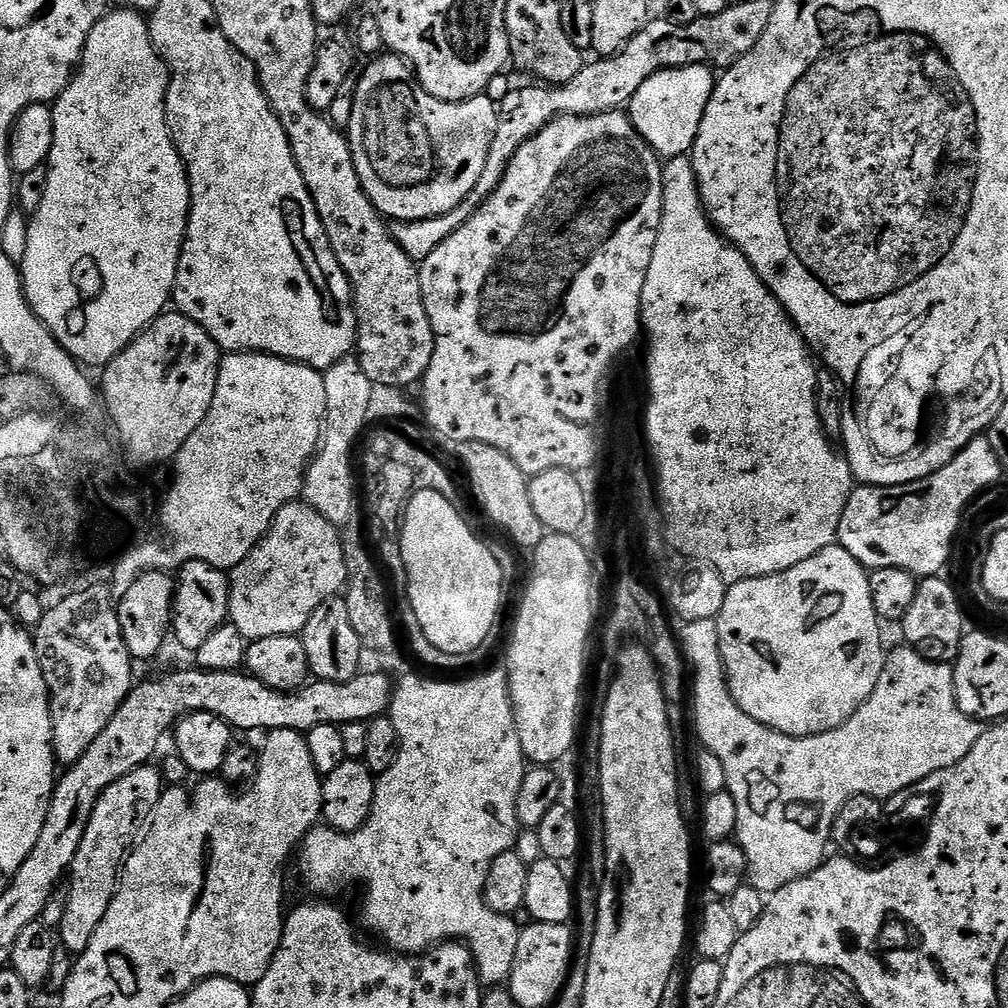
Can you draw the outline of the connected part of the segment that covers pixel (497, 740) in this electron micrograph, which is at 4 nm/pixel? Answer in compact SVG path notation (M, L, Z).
M503 671L500 672L488 672L485 676L472 676L469 680L427 680L424 676L404 676L399 681L398 679L394 684L394 691L392 694L392 706L390 709L390 715L394 722L394 730L398 730L400 735L400 749L396 755L396 761L394 766L390 766L390 770L379 773L376 782L376 793L374 794L374 806L370 810L370 818L366 823L358 830L353 832L337 832L335 828L327 826L317 826L312 828L304 835L303 844L298 848L298 860L300 856L300 872L308 879L308 884L316 892L321 892L321 897L332 898L335 892L340 892L343 888L348 888L351 884L361 884L364 887L364 905L360 908L360 920L373 932L376 936L381 936L385 940L387 947L396 954L423 954L438 944L445 942L463 942L472 949L472 955L476 957L476 970L480 973L480 983L484 986L504 986L507 985L510 974L514 970L514 954L518 954L518 938L520 937L521 925L515 924L515 919L512 916L503 916L498 914L494 910L490 910L490 906L486 902L484 897L484 891L486 890L486 878L490 875L490 866L494 866L494 858L498 858L498 854L506 854L513 851L516 847L516 837L521 831L521 824L519 818L516 816L516 803L518 802L519 790L522 787L524 775L526 773L526 761L524 758L524 751L522 750L522 742L518 738L518 726L516 725L516 715L512 709L512 695L508 689L508 678Z

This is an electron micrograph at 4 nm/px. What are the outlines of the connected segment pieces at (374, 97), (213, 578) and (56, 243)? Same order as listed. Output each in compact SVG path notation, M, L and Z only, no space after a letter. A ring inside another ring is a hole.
M381 54L367 65L358 82L353 114L346 129L348 144L354 154L358 178L380 215L389 221L434 218L454 210L474 190L494 130L498 126L498 108L487 94L469 100L439 100L416 79L413 65L395 54Z
M185 560L179 565L180 576L175 577L176 600L172 603L172 626L170 629L174 640L177 640L188 654L195 654L198 646L214 634L229 619L228 607L232 585L225 569L215 568L206 562Z
M117 7L105 12L104 17L94 26L94 30L90 30L71 82L51 105L54 142L46 165L46 195L42 197L38 210L31 213L28 220L26 254L19 270L24 281L24 297L28 299L32 313L45 324L52 337L71 354L77 364L89 369L103 369L117 354L126 350L132 340L162 315L174 296L180 251L188 229L188 211L192 208L192 188L188 185L188 169L184 167L184 160L180 157L180 151L176 149L176 143L168 129L166 98L169 79L168 65L161 60L159 52L152 45L148 20L131 8Z

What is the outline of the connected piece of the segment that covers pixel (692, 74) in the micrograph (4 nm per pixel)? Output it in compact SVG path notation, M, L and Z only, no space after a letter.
M691 64L685 68L667 68L642 82L638 90L626 105L626 115L632 125L661 158L688 156L694 146L694 138L698 134L698 126L702 126L702 114L706 114L706 102L710 102L710 94L716 88L717 77L712 76L713 69L707 64Z

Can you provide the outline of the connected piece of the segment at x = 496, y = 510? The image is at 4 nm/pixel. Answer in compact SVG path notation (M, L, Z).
M466 442L459 445L460 460L468 471L468 480L472 483L472 492L484 512L513 540L528 550L535 550L544 540L546 530L542 526L542 518L534 512L528 489L529 477L502 450L494 446L486 446L486 442Z

